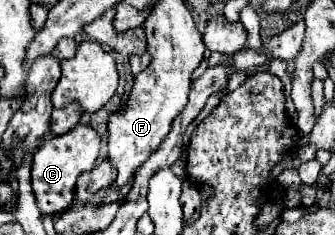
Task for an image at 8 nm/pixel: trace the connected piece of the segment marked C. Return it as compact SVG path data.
M76 125L62 137L46 137L32 157L32 189L42 215L58 215L72 205L74 185L82 171L94 169L98 157L100 137L90 125Z

